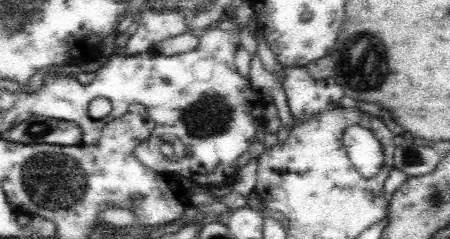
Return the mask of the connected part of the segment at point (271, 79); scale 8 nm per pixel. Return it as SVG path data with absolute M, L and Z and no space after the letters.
M256 51L251 55L250 65L248 69L248 76L250 78L250 85L257 89L262 94L270 97L270 101L278 111L278 116L281 124L291 132L295 128L295 121L290 115L288 104L286 101L286 93L277 76L273 76L262 62L261 57Z

